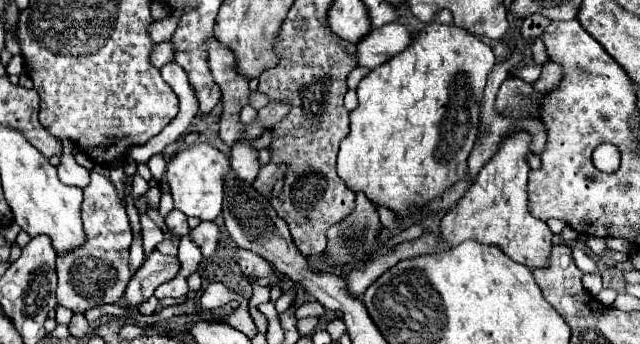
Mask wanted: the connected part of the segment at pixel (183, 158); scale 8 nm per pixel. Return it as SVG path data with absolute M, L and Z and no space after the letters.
M199 143L185 151L179 151L167 165L165 181L169 183L175 209L187 217L199 217L201 221L215 221L223 209L225 199L225 175L229 173L229 155L219 151L211 143Z

